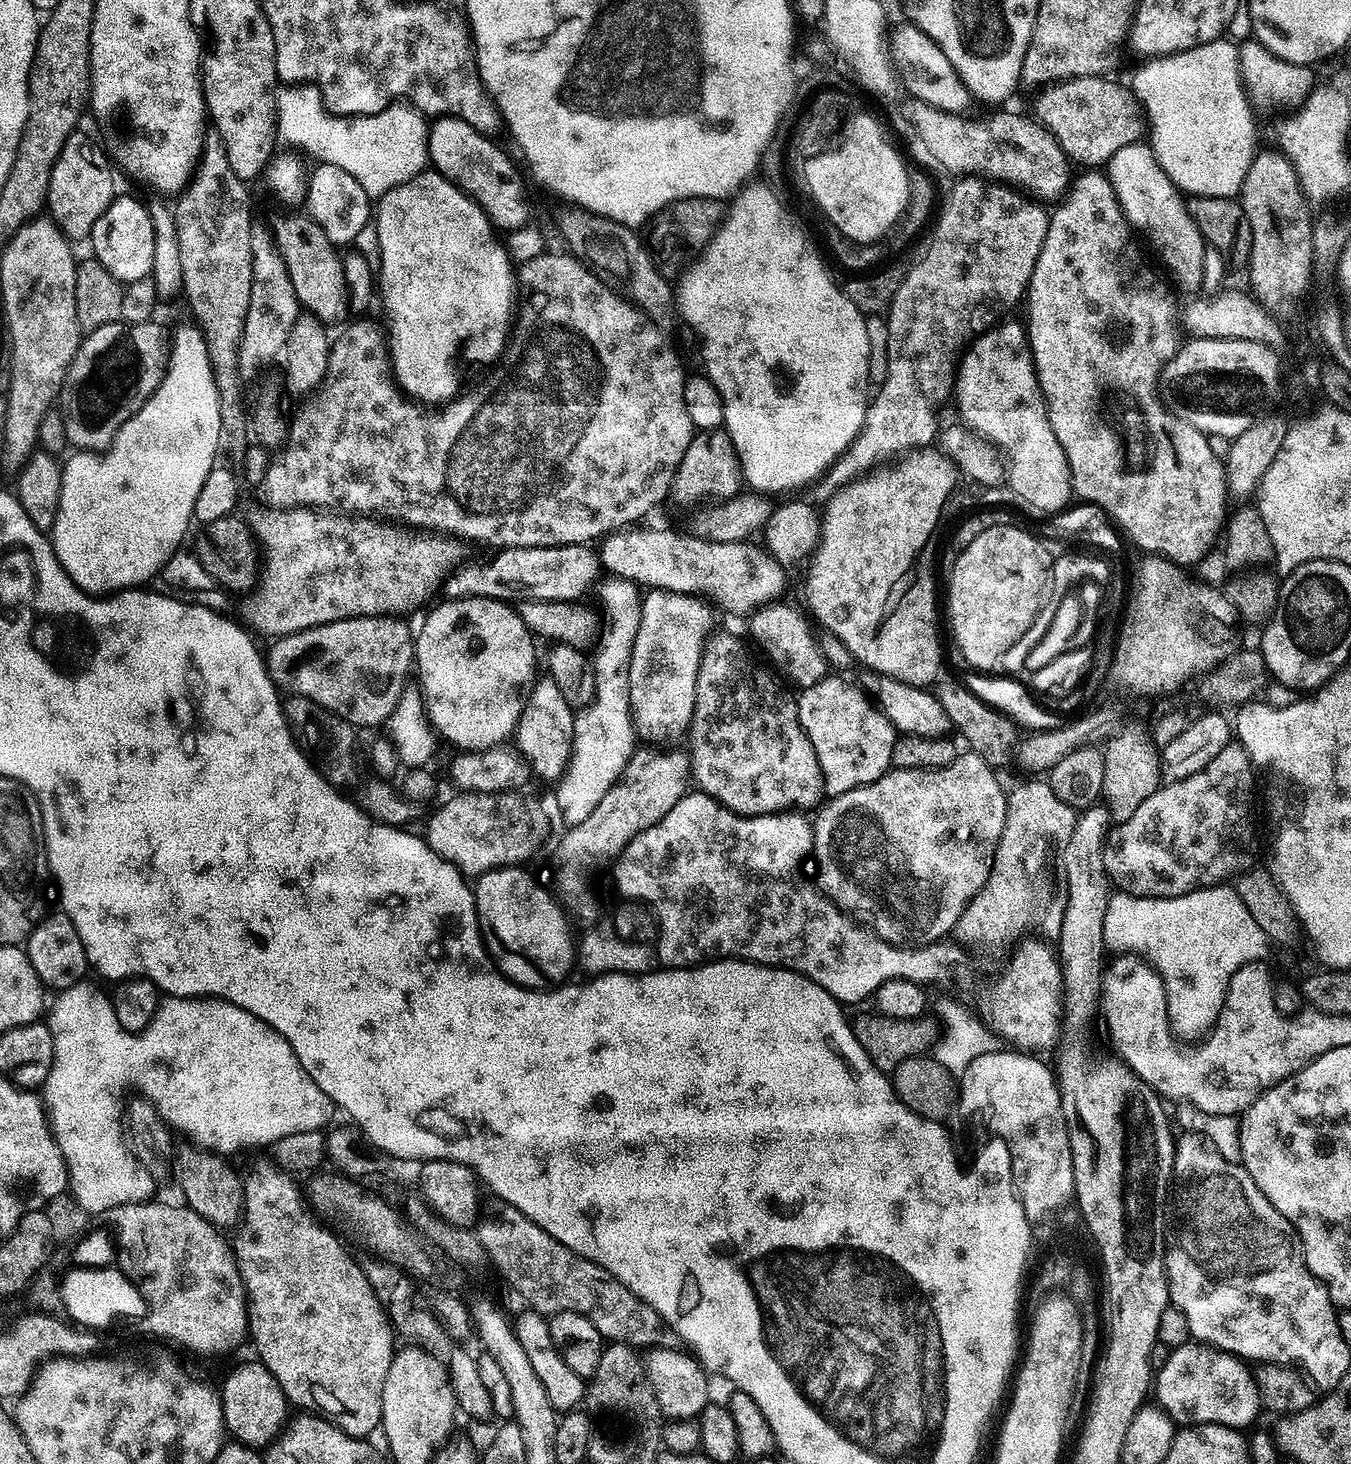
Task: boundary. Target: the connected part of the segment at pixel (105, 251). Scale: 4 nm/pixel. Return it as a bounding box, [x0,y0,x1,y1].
[91,194,154,285]

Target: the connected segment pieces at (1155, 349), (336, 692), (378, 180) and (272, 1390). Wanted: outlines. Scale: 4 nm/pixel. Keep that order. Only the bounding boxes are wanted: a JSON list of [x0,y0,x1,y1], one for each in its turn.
[[1026,170,1230,566],[266,616,414,729],[276,85,429,198],[218,1358,290,1446]]

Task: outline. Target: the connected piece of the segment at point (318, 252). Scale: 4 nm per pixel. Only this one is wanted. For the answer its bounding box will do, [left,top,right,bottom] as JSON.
[274,214,350,326]

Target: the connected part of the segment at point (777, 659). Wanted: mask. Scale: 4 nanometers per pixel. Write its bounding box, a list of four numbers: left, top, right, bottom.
[750,602,828,689]

